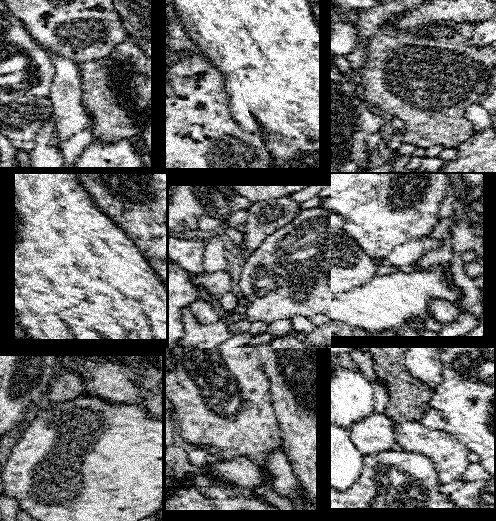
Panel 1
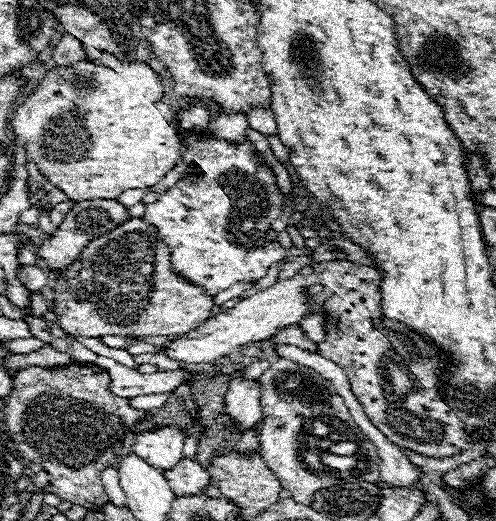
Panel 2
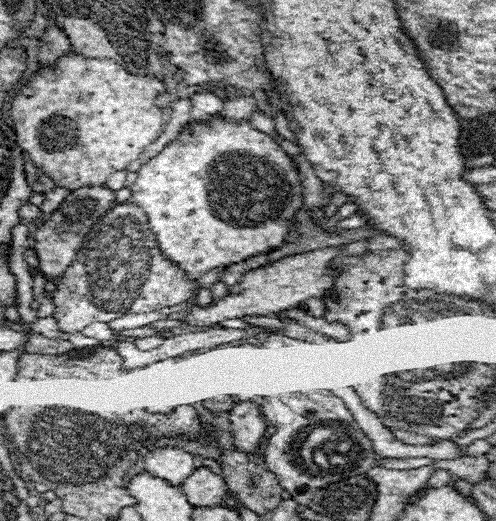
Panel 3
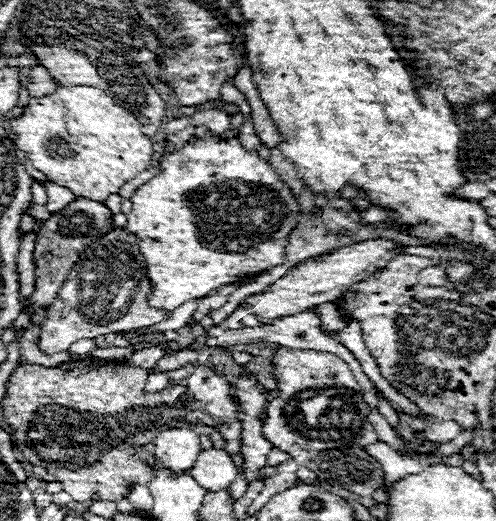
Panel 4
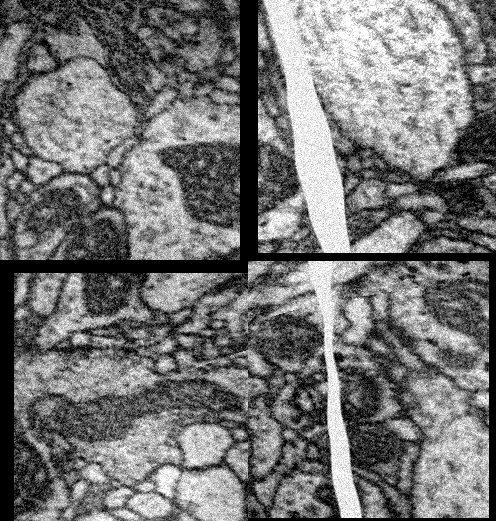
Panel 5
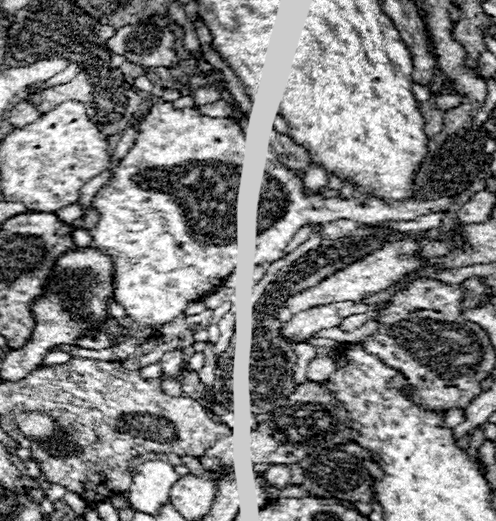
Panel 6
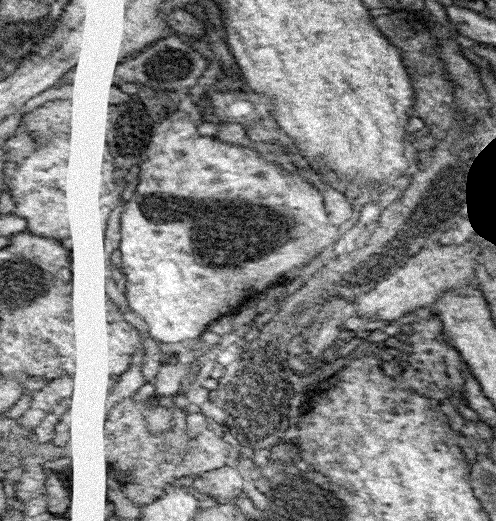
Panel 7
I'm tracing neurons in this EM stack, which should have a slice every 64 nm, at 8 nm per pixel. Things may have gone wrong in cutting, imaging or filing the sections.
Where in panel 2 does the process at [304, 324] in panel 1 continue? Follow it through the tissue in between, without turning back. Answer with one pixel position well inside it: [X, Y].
[135, 348]

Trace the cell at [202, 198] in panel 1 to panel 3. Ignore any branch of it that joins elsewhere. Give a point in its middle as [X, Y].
[39, 181]

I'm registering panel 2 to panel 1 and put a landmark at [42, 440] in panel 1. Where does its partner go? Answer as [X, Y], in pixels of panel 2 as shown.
[50, 92]

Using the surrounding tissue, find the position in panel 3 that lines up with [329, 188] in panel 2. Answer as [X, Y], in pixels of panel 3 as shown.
[343, 175]

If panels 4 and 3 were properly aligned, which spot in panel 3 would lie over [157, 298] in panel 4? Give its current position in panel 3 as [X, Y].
[167, 281]

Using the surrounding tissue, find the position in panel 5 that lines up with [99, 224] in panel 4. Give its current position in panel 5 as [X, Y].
[86, 196]

